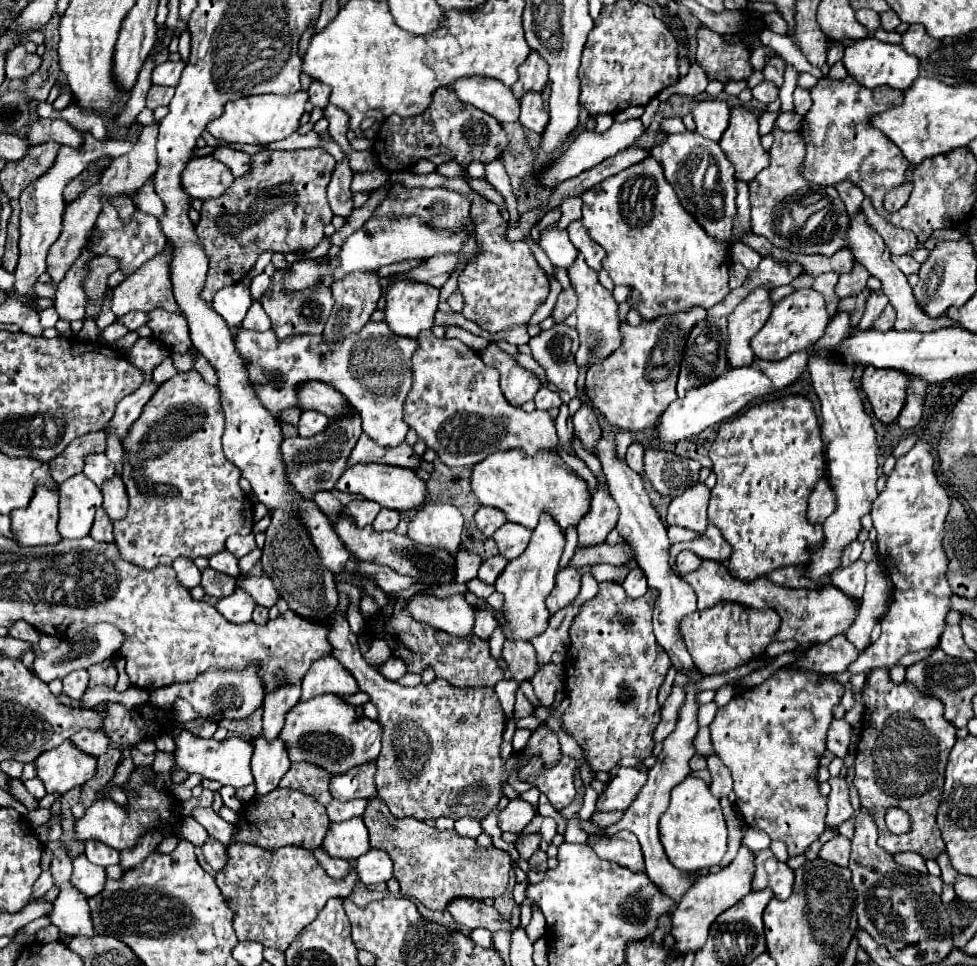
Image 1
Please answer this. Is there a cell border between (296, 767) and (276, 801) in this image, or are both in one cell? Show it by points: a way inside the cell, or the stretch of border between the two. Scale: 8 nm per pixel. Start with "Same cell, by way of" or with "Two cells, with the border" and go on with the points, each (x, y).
Two cells, with the border (278, 788), (298, 790), (298, 792), (312, 796), (317, 802), (326, 807)

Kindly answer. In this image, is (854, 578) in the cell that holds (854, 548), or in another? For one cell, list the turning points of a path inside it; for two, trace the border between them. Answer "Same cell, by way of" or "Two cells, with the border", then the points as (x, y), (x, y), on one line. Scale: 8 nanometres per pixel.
Two cells, with the border (838, 569), (846, 568), (847, 566), (850, 566), (853, 562), (856, 562), (860, 559)

